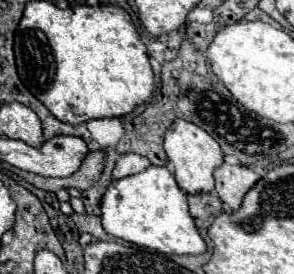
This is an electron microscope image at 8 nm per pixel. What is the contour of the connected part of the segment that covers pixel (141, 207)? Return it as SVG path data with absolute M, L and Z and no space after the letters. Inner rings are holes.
M149 166L145 172L113 180L101 200L101 220L107 234L168 256L201 254L207 250L189 214L187 196L165 166Z

